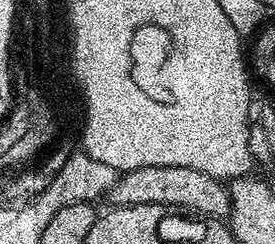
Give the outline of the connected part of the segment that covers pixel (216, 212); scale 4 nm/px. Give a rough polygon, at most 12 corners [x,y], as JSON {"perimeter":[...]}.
{"perimeter":[[196,168],[127,170],[114,206],[160,204],[225,219],[230,191]]}

